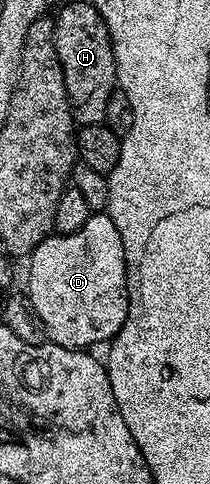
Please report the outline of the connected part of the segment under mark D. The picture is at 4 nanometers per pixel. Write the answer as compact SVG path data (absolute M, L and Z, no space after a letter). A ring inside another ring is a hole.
M90 212L87 223L74 233L44 237L27 258L29 289L27 295L45 328L46 338L52 344L68 349L92 350L92 345L104 346L112 342L129 318L129 274L125 271L123 239L108 212Z

